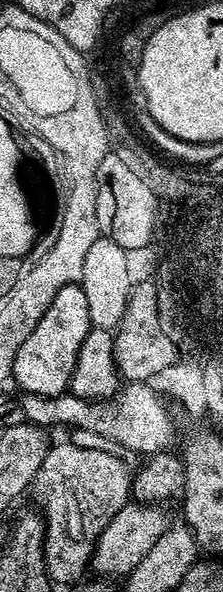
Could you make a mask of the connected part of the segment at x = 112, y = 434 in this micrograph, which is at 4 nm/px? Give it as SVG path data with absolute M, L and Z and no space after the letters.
M129 383L110 399L84 399L72 393L63 395L22 394L20 406L25 408L25 418L36 427L54 429L62 423L65 429L99 433L110 444L118 443L129 451L138 451L148 457L172 448L173 419L165 408L166 400L152 391L147 383Z

